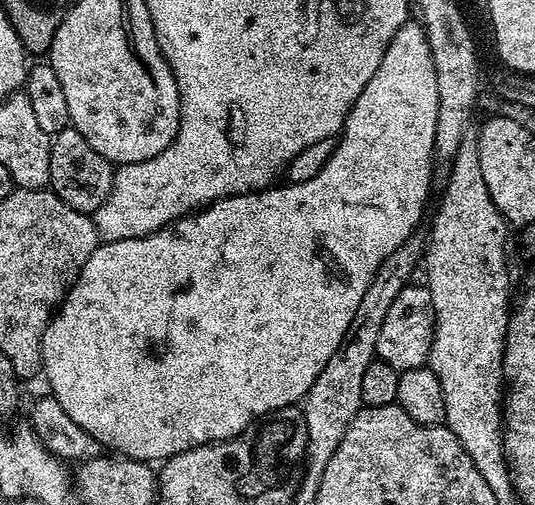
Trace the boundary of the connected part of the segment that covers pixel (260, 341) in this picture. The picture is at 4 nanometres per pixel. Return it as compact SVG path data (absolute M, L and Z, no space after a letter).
M408 21L401 25L401 29L397 29L393 41L387 45L385 57L381 57L381 65L377 65L377 73L369 77L369 85L361 89L361 97L357 97L351 106L341 138L334 144L329 161L320 169L317 177L300 183L287 183L283 187L275 185L246 195L216 199L203 209L208 211L200 210L194 217L178 220L179 231L164 229L154 235L143 235L140 239L115 237L100 242L89 261L85 261L81 273L75 278L75 284L67 290L67 296L52 315L51 323L43 334L42 374L47 375L50 394L61 405L61 409L65 409L65 413L69 413L69 417L73 417L73 421L85 429L85 433L120 456L140 461L166 461L194 447L232 439L256 421L272 413L294 408L309 393L313 381L317 381L329 357L337 353L357 313L357 305L361 305L361 297L365 297L378 267L387 255L416 234L415 226L423 219L427 194L431 191L437 113L437 73L433 53L427 44L423 23Z

